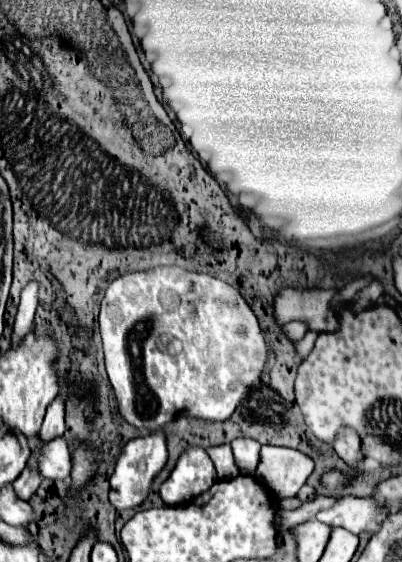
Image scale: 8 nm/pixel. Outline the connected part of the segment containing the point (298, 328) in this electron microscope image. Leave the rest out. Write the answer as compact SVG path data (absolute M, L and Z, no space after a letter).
M290 321L284 325L284 331L292 341L300 341L308 333L308 325L304 321Z

